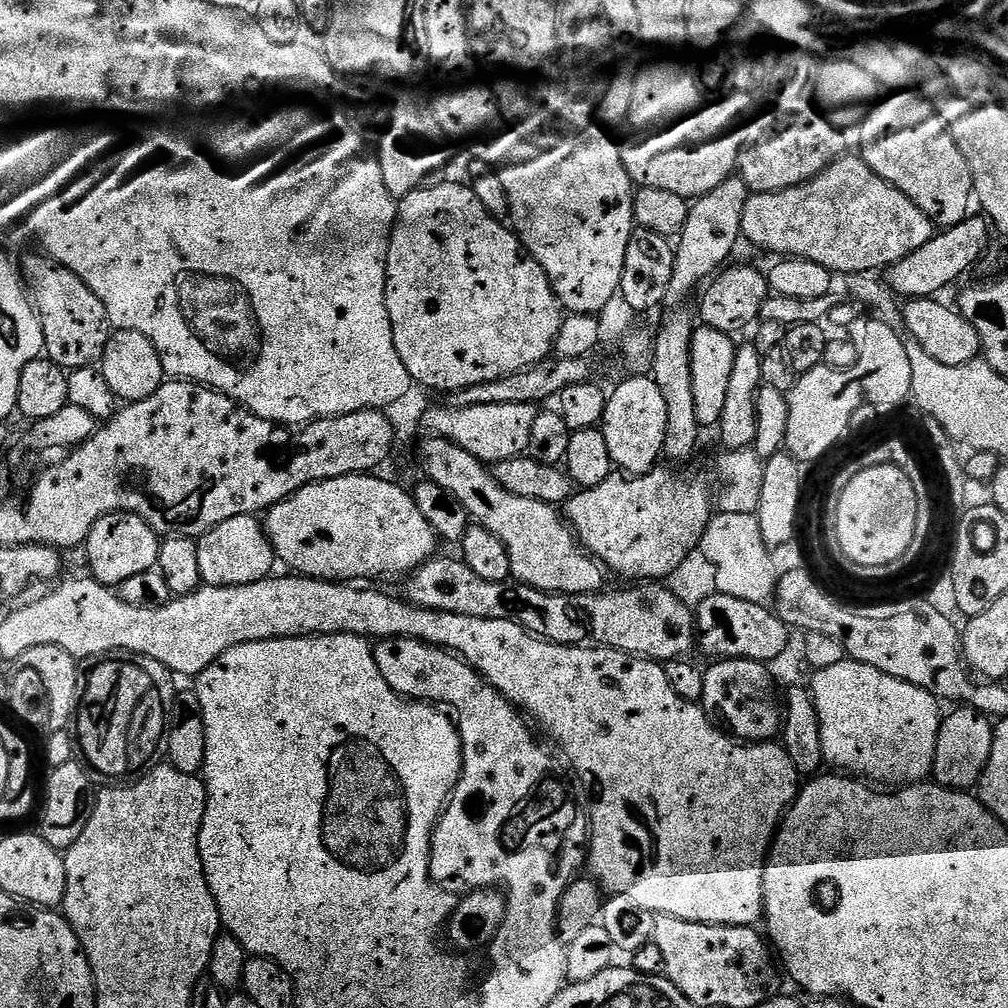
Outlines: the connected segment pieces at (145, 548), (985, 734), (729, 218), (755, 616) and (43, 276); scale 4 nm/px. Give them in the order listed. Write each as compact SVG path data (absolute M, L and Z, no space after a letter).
M115 512L102 518L90 530L86 541L88 548L88 568L91 579L100 584L119 586L126 578L134 578L134 574L142 574L142 570L150 570L160 563L161 537L142 518L129 512Z
M967 706L957 708L960 708L957 712L952 712L949 716L947 713L941 719L931 779L941 784L943 788L972 790L979 785L986 770L986 762L990 762L994 724L983 712L978 712L974 708Z
M729 178L705 196L699 197L688 209L688 221L683 230L680 231L678 243L674 251L674 278L670 278L670 290L666 290L664 304L667 307L680 308L692 296L692 291L696 287L699 289L709 278L715 277L729 263L727 261L732 256L732 251L736 248L736 243L741 243L740 223L742 222L742 210L746 206L749 198L749 190L746 182L739 178Z
M713 591L700 605L695 605L696 643L699 651L725 660L767 662L786 650L790 629L771 607L743 601L730 594Z
M43 262L32 272L30 299L40 317L44 335L44 352L50 359L65 370L90 368L99 365L110 339L110 325L106 306L70 270Z

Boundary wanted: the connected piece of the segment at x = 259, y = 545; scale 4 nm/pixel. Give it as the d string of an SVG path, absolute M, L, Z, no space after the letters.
M256 516L230 518L214 526L198 540L198 570L207 587L225 588L253 584L273 575L274 553L268 541L268 533Z

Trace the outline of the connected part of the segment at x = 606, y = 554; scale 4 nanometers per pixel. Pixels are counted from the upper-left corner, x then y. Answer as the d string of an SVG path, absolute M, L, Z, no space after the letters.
M657 466L651 472L646 472L642 476L634 476L629 478L624 474L613 474L606 478L606 482L602 482L596 488L586 488L577 491L568 500L566 505L566 520L570 525L579 545L585 549L589 556L595 558L609 573L617 572L620 576L625 576L628 582L664 582L674 574L674 570L682 565L682 562L689 557L690 553L699 549L706 534L707 524L712 520L714 515L714 496L708 490L708 484L700 476L687 476L684 470L673 470L671 467L663 468Z

